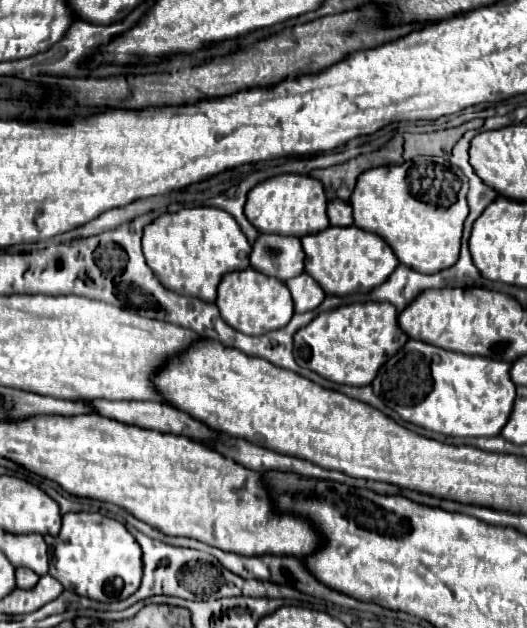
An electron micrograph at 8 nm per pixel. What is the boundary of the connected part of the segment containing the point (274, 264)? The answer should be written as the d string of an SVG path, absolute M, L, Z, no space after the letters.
M261 234L251 250L251 268L279 280L289 280L303 272L305 252L295 236Z

